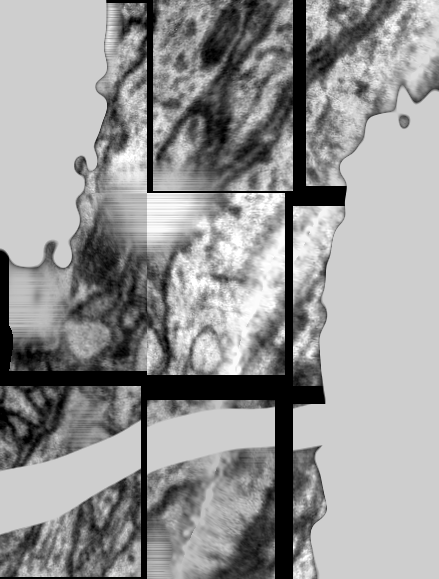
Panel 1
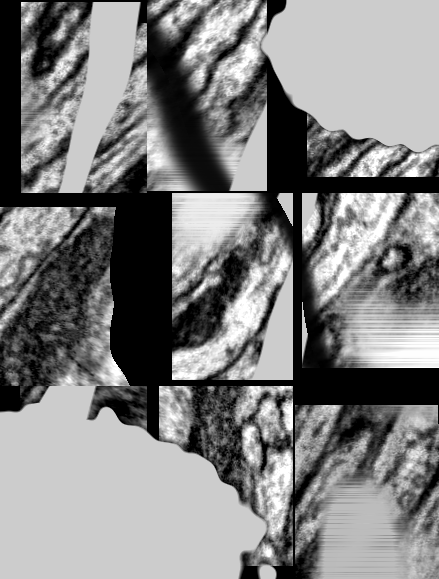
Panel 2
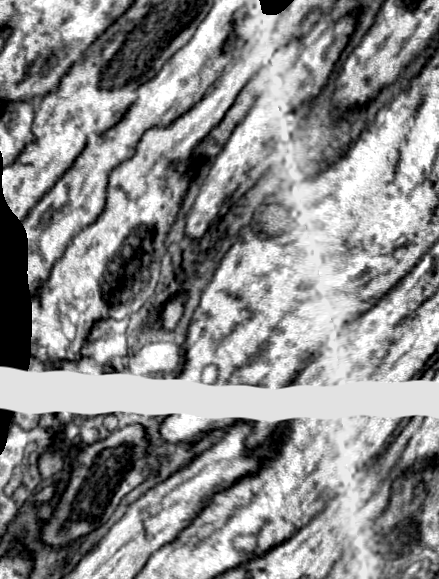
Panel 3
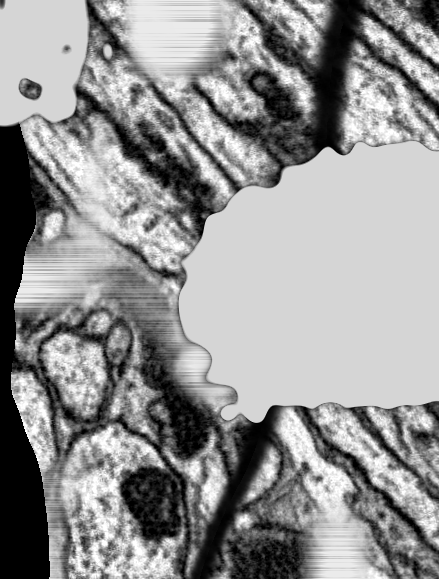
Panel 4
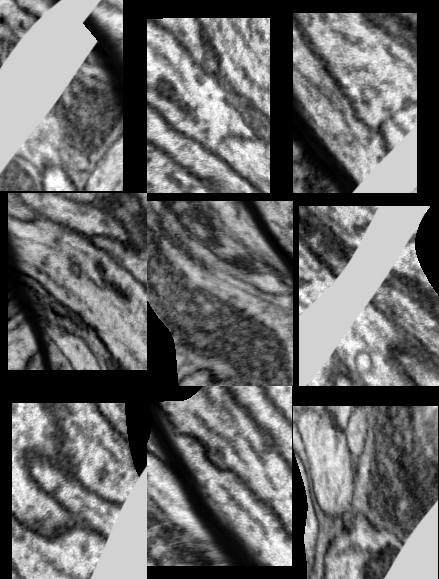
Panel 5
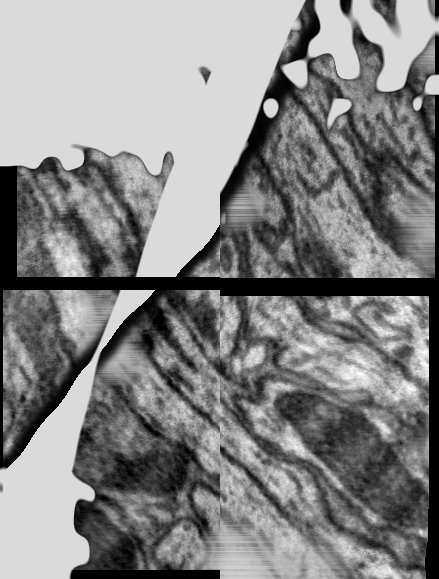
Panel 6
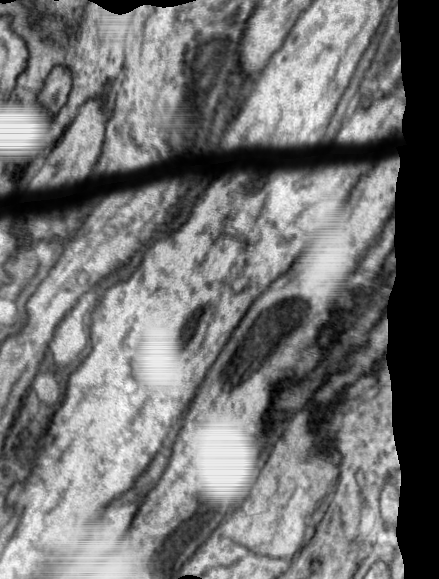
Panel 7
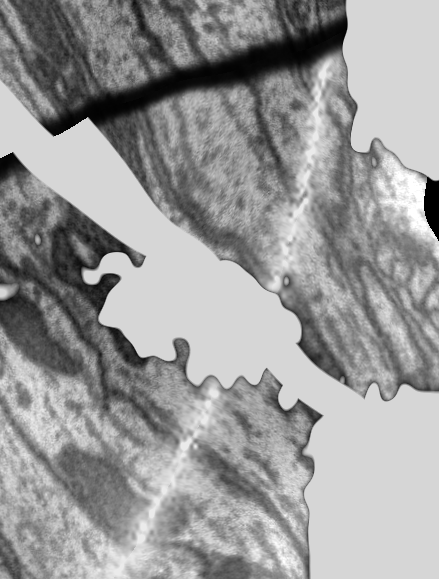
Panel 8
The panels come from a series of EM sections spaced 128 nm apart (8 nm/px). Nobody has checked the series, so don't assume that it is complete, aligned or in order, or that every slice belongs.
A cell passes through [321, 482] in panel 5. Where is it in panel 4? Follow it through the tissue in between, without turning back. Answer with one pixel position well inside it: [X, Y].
[76, 365]

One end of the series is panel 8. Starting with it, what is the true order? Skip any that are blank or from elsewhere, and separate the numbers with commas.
8, 7, 1, 3, 6, 2, 5, 4

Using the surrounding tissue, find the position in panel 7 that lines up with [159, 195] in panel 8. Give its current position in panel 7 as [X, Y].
[197, 233]

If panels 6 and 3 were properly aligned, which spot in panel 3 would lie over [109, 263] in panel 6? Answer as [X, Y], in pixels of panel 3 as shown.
[389, 297]

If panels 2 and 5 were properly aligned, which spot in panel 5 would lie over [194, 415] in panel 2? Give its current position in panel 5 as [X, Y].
[404, 428]

